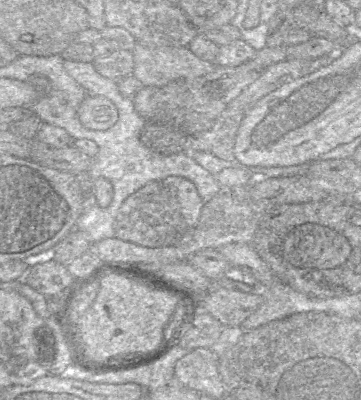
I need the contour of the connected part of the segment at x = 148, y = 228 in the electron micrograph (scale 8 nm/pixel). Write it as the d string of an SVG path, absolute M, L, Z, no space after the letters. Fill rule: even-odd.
M169 176L163 180L151 182L122 203L115 220L115 237L135 244L157 248L176 244L188 231L195 228L201 215L204 201L193 182L181 176Z

